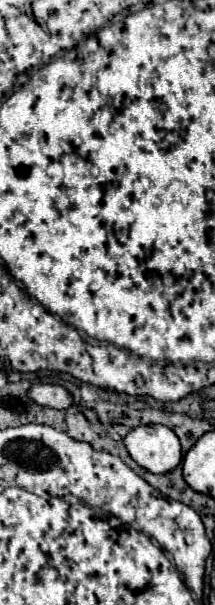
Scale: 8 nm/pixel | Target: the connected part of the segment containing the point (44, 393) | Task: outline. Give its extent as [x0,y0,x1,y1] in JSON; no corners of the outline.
[28,384,72,410]

